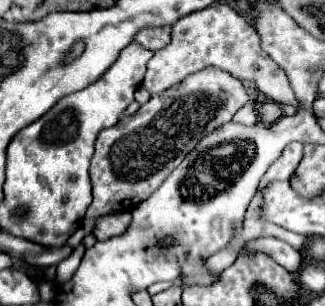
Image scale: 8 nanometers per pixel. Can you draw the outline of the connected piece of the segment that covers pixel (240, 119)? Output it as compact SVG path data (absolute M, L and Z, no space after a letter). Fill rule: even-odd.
M249 103L243 105L243 107L235 113L233 121L235 121L235 123L241 123L241 125L255 125L255 123L257 123L257 113L255 113L253 105L249 105Z

